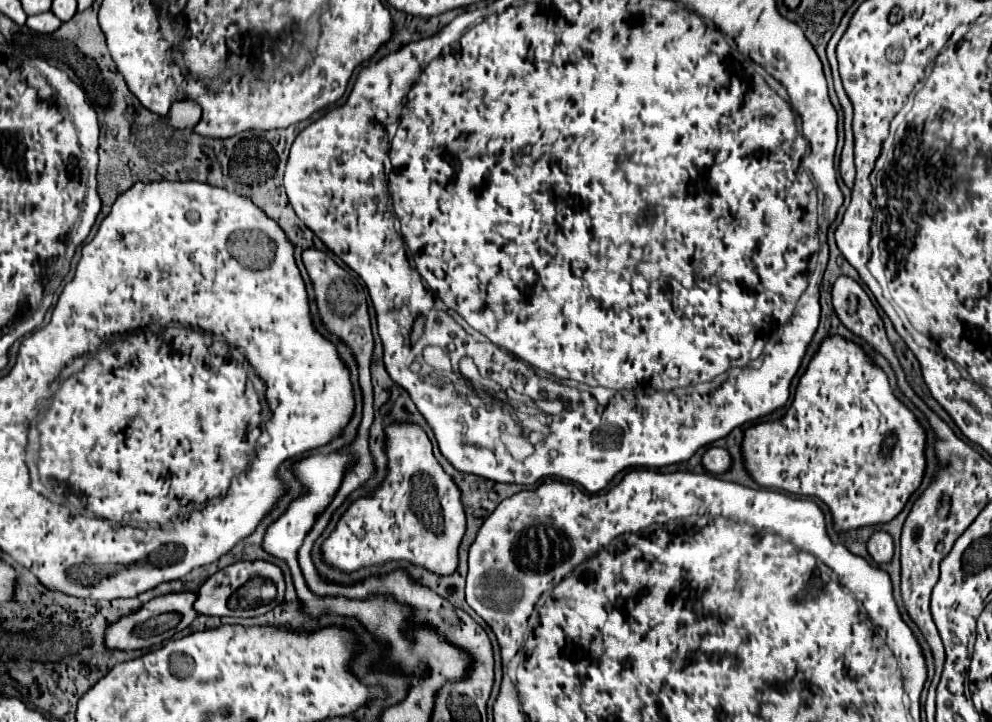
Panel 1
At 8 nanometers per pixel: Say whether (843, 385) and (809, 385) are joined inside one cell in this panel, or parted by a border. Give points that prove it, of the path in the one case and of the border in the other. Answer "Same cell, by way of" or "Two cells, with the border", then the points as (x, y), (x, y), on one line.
Same cell, by way of (832, 404), (816, 400)

